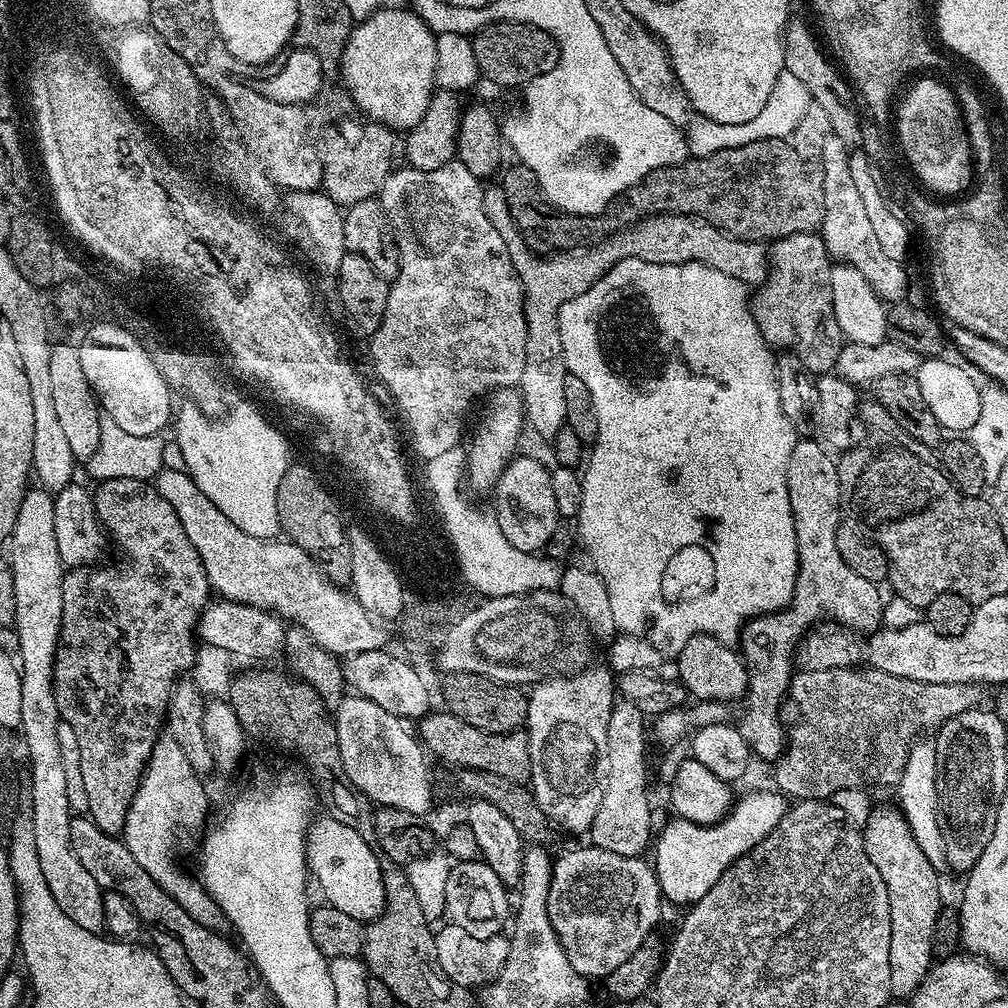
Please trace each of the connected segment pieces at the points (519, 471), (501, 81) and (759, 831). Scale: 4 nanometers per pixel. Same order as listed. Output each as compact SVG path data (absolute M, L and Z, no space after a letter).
M519 456L509 460L497 475L494 515L510 546L536 554L547 549L550 534L554 534L561 516L555 506L551 471L544 469L532 456Z
M498 21L477 32L471 37L471 42L474 58L478 58L481 77L500 88L519 89L534 78L546 74L546 70L554 70L554 66L560 62L560 50L554 37L532 25Z
M771 791L748 792L741 800L739 797L717 824L695 824L672 818L659 829L654 840L654 867L660 883L660 895L667 903L669 900L683 906L696 904L739 856L744 856L771 834L790 807L789 801L779 791Z

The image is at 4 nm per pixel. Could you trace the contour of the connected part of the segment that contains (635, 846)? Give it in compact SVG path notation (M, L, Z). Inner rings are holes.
M617 699L606 726L604 768L598 781L602 791L601 803L594 814L588 838L595 847L624 857L640 856L652 838L649 822L652 806L646 796L646 742L646 717L630 702Z

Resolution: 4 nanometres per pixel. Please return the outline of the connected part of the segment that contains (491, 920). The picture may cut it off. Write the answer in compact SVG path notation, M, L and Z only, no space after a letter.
M477 858L453 863L449 867L449 877L446 883L444 916L451 923L462 926L462 930L466 930L466 934L474 934L474 938L490 938L491 936L501 935L505 931L504 923L507 920L509 923L510 920L508 892L509 889L500 881L498 874L494 874L494 870L490 870L490 866L484 863L483 859Z

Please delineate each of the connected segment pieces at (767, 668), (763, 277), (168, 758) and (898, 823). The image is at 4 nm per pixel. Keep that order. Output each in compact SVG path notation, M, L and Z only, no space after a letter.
M800 438L797 439L794 450L788 459L786 490L796 535L796 585L793 588L792 598L787 601L785 607L776 612L768 612L764 616L754 616L740 629L738 648L742 653L744 669L748 672L746 693L748 705L745 706L744 713L740 716L738 727L742 738L747 741L751 741L752 736L767 734L768 719L771 718L772 711L775 708L777 711L778 705L788 695L788 686L792 683L794 675L794 653L809 629L819 625L825 617L857 634L871 634L884 624L886 600L885 597L880 597L880 592L876 589L879 588L877 581L862 578L862 574L854 574L854 570L850 570L850 566L846 566L846 562L842 562L842 558L838 554L836 531L842 519L842 513L840 513L842 497L836 473L836 460L828 455L830 455L829 449L819 439L804 440L804 438Z
M821 179L821 214L820 219L812 228L801 229L794 232L782 232L779 235L766 236L743 236L732 232L732 229L724 228L724 225L716 225L708 217L697 215L694 218L690 216L679 216L673 212L661 212L643 217L635 224L621 228L587 246L579 248L569 248L567 250L556 250L551 254L537 254L531 252L526 246L524 235L517 228L514 218L510 214L510 206L506 202L506 194L503 187L490 186L484 188L484 209L486 218L494 222L494 230L502 234L502 242L506 242L506 250L510 254L510 262L518 274L520 284L524 287L524 317L526 318L526 366L522 366L522 378L518 385L520 399L522 401L522 416L528 424L541 436L546 442L552 442L555 435L564 427L566 418L566 378L569 376L568 367L564 364L564 355L562 354L562 338L560 337L560 311L562 306L568 300L573 300L578 294L582 294L591 284L598 282L608 273L612 267L620 260L629 260L636 256L639 260L654 262L655 264L689 264L698 262L699 268L704 268L708 272L716 272L716 276L724 276L724 280L732 280L732 284L740 284L740 292L744 292L744 312L748 312L748 320L752 320L752 328L756 328L756 336L760 336L760 344L764 344L764 352L768 352L768 357L775 359L776 349L772 341L765 336L764 329L761 328L757 320L756 304L761 292L768 287L769 280L772 280L772 273L768 267L772 265L772 252L776 252L776 244L784 244L784 240L792 240L792 236L808 236L808 240L820 240L820 248L823 248L825 265L825 287L828 288L828 303L831 309L831 320L839 332L843 325L840 325L839 316L836 314L835 287L832 285L832 276L836 269L851 268L849 263L843 262L843 257L836 256L828 246L827 240L827 197L825 195L825 181Z
M167 732L161 733L160 739L156 741L154 750L150 754L148 764L144 768L144 776L140 779L140 785L136 788L134 798L126 810L122 839L130 850L130 854L134 854L138 866L142 866L142 870L146 870L146 874L150 874L150 878L154 878L154 882L158 882L158 886L162 886L162 890L166 890L166 894L173 896L178 902L178 906L182 906L182 910L186 910L186 914L190 914L190 918L202 922L202 926L220 930L226 924L224 911L212 901L212 895L204 889L203 884L197 882L193 877L192 881L190 877L180 873L180 868L176 865L175 860L176 840L199 841L209 823L208 792L204 789L204 783L205 781L197 776L194 766L190 766L186 754L182 754L182 746L178 746L178 742L174 742L172 735Z
M873 807L862 824L864 849L874 862L882 882L886 882L886 894L890 898L890 986L892 996L911 997L924 980L934 963L930 937L934 934L934 918L942 907L940 901L941 873L922 854L922 846L914 842L910 826L899 807Z

